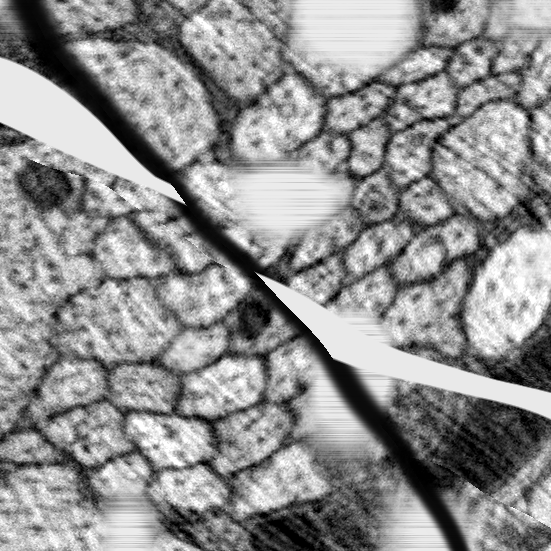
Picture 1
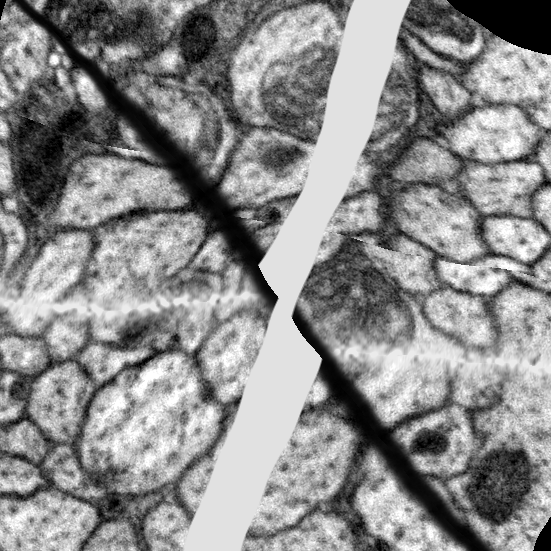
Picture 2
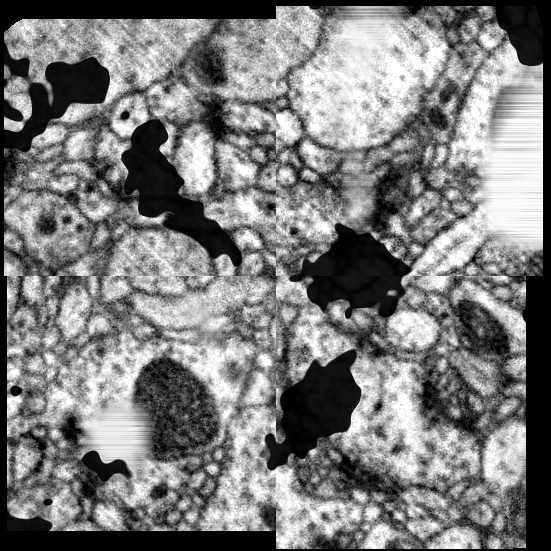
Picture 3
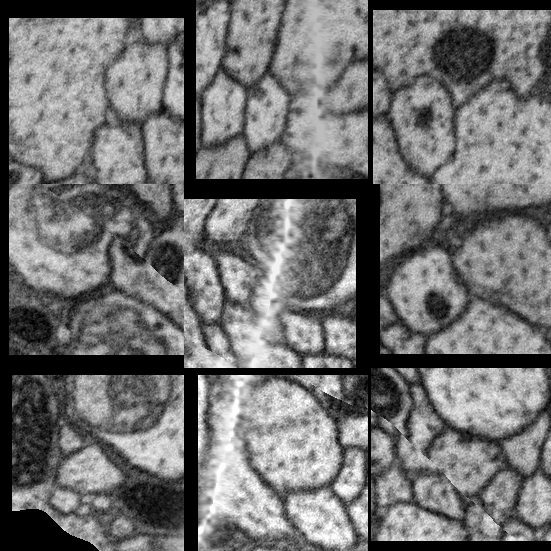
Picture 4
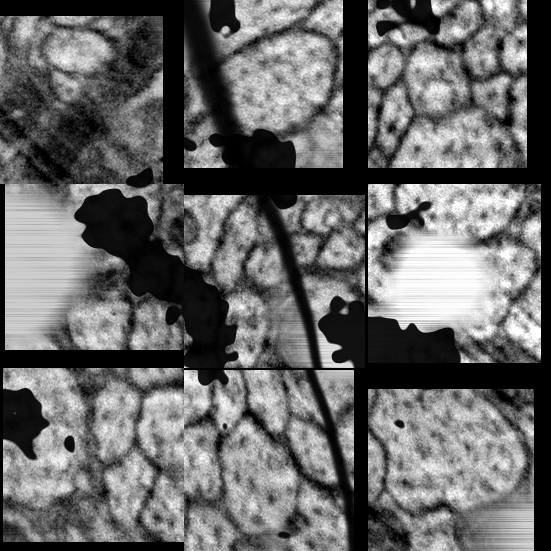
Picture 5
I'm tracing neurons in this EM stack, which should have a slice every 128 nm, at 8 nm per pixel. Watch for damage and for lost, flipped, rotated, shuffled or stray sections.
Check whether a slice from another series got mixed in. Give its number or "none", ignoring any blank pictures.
3

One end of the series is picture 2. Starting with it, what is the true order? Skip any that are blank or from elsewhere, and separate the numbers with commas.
2, 4, 5, 1

